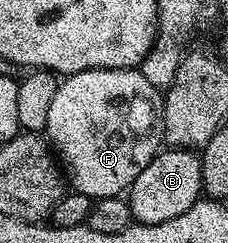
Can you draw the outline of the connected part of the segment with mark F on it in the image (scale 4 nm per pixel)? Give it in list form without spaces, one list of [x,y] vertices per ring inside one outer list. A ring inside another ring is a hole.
[[[92,69],[68,74],[57,86],[44,127],[68,184],[76,192],[94,199],[122,196],[139,171],[143,171],[143,167],[147,167],[162,148],[163,137],[159,132],[162,108],[162,94],[147,83],[137,69]]]

